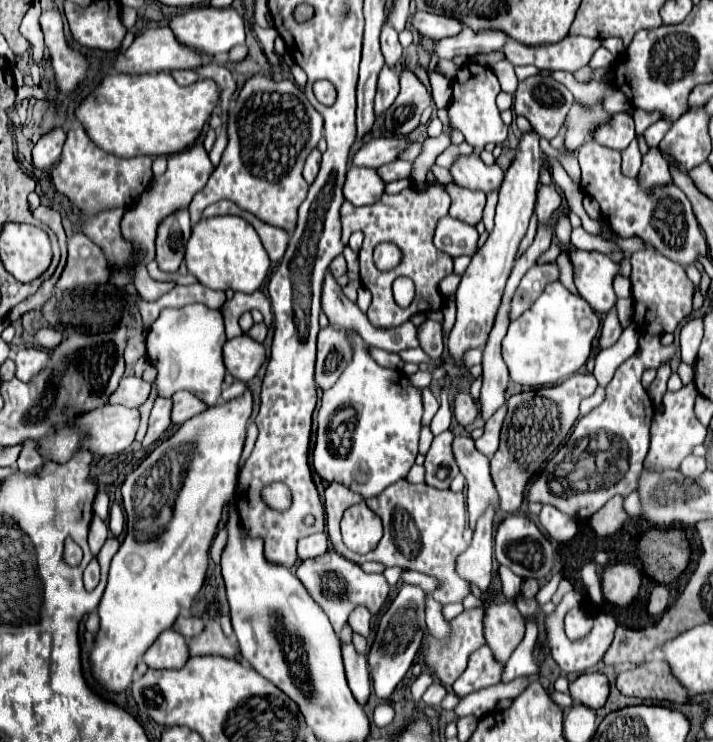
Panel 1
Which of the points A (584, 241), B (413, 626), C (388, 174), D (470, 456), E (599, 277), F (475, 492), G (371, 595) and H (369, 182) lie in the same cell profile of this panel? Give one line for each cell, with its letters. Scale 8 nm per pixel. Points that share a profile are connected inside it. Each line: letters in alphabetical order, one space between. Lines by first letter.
A
B
C
D F
E
G
H

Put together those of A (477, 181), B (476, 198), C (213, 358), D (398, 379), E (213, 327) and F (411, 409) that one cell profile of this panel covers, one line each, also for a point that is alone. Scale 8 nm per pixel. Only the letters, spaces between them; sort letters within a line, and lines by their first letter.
A
B
C E
D F

